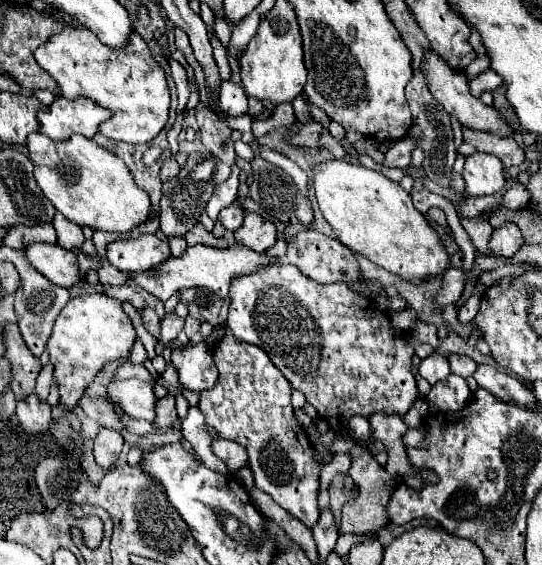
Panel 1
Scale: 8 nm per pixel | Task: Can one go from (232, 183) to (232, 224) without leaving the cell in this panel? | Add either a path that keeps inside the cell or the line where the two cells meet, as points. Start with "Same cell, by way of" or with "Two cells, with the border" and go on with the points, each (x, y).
Two cells, with the border (218, 220), (219, 213), (223, 209), (225, 209), (225, 207), (229, 207), (230, 204), (233, 204), (237, 201)

